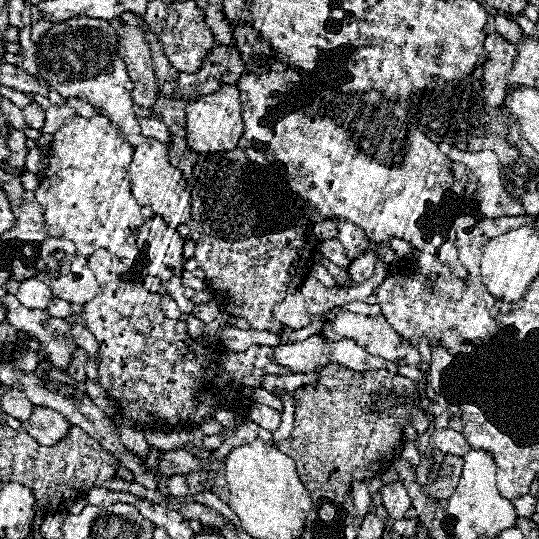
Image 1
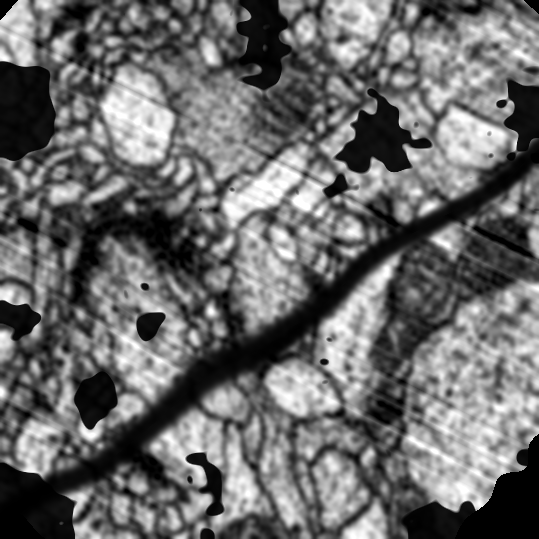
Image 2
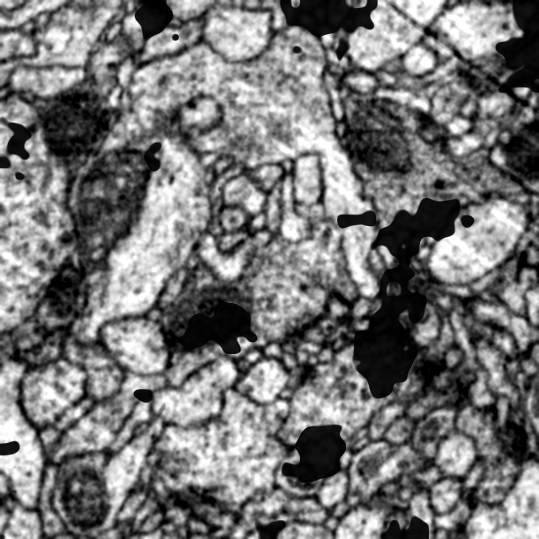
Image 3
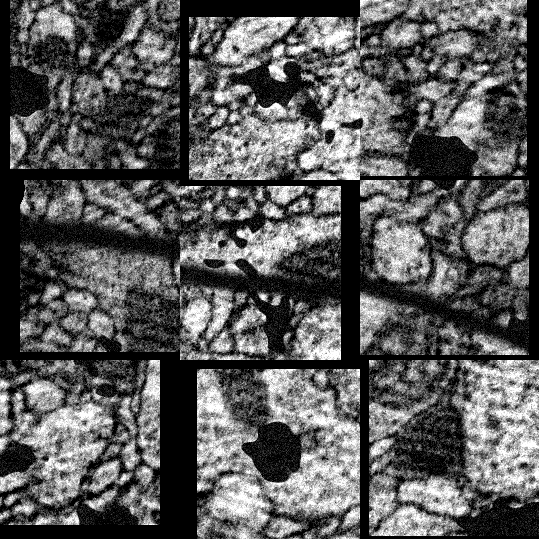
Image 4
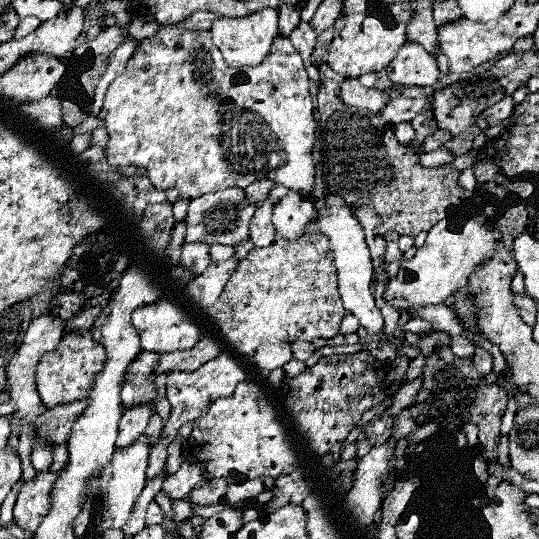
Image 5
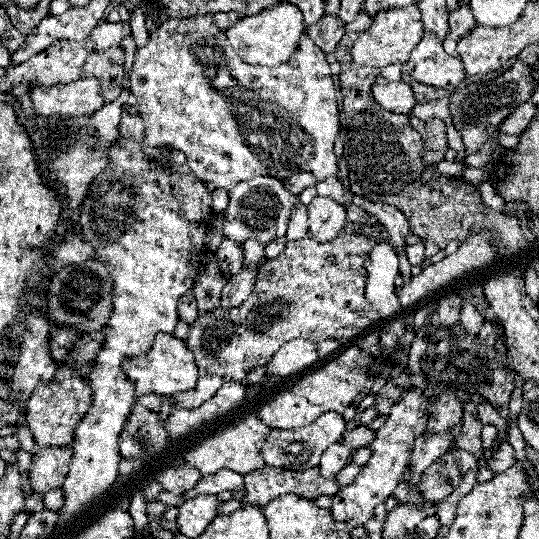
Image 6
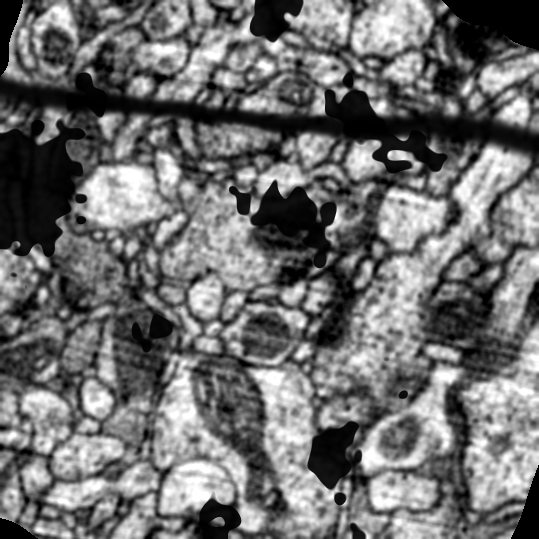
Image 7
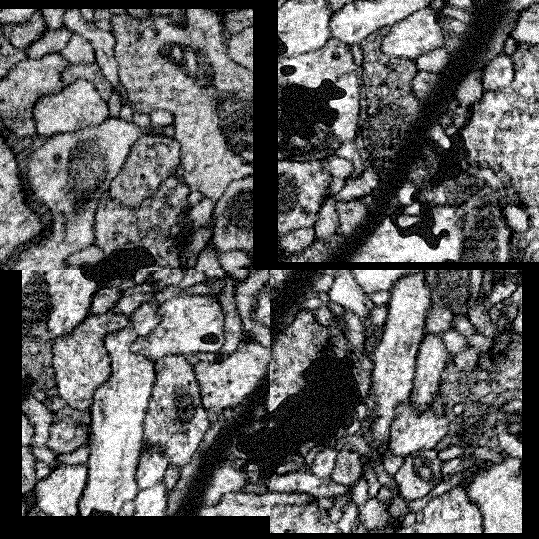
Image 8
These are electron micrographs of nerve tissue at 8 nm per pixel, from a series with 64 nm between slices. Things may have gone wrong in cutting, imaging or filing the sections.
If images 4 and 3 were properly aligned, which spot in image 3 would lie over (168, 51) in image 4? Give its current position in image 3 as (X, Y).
(439, 446)

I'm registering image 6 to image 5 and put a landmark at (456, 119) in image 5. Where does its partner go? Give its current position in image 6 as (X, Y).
(476, 125)

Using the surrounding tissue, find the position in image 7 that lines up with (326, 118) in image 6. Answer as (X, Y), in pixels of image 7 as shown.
(172, 396)

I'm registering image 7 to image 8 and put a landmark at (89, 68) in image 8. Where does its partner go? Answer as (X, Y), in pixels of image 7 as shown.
(365, 523)

